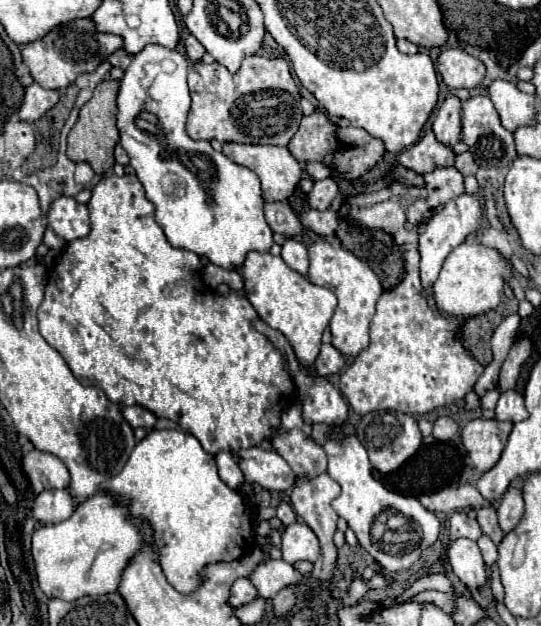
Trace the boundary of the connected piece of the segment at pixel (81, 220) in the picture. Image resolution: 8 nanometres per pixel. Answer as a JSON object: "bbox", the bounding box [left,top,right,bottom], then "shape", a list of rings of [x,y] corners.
{"bbox":[47,196,89,242],"shape":[[[59,196],[51,202],[47,212],[47,224],[63,240],[71,242],[89,234],[89,212],[85,204],[79,204],[71,196]]]}

